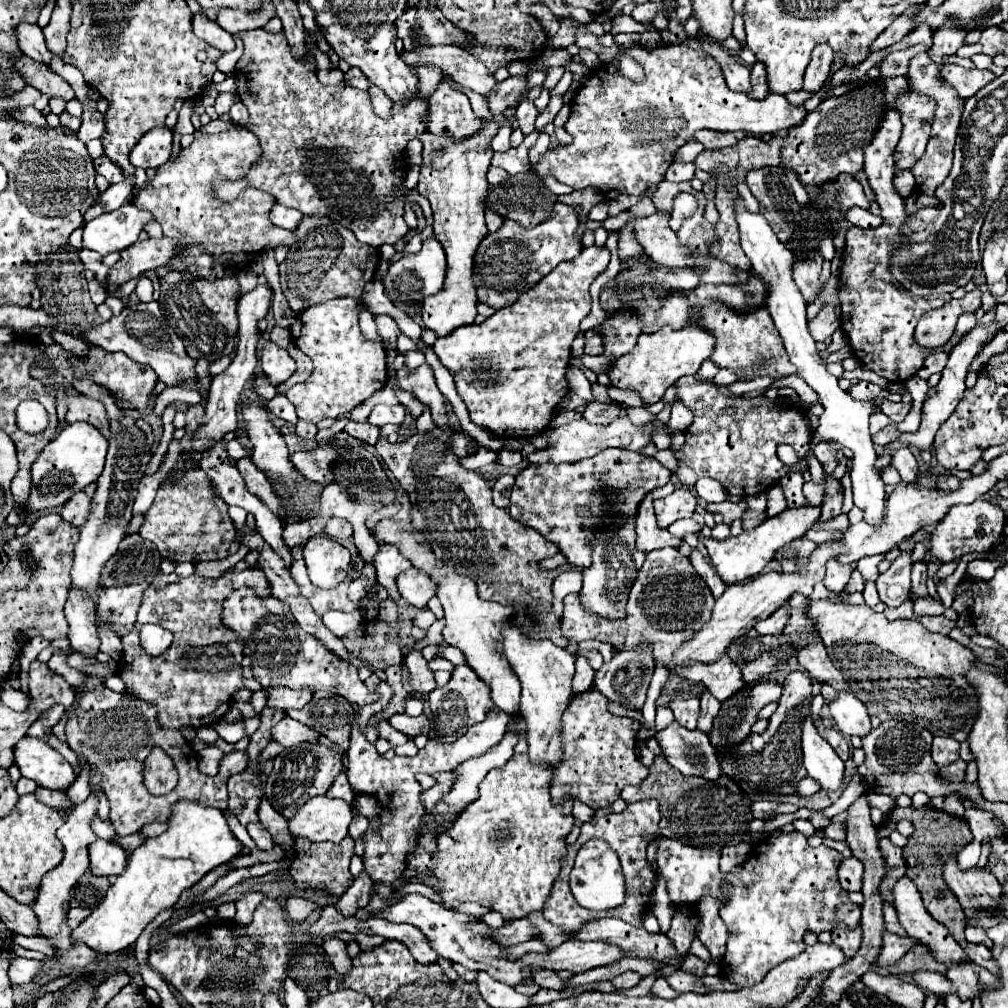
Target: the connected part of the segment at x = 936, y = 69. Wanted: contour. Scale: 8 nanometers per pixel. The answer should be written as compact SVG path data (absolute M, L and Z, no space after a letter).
M922 51L922 53L918 53L918 55L914 55L910 59L906 77L908 77L908 83L910 83L910 91L912 93L916 93L916 95L928 95L936 103L928 147L926 147L924 155L912 167L912 173L916 177L918 191L920 193L926 193L926 195L934 195L936 189L944 183L944 179L948 177L948 173L952 169L952 151L954 151L954 143L956 143L956 135L958 135L960 119L962 119L962 99L956 93L956 89L942 79L940 65L930 59L928 51Z

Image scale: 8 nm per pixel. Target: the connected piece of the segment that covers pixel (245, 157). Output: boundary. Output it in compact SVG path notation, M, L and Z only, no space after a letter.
M228 129L218 135L202 135L194 139L188 149L180 149L180 155L174 161L158 167L156 177L136 195L136 205L140 209L152 211L154 219L162 225L164 237L184 237L184 245L202 243L204 253L218 257L222 263L230 261L232 265L236 259L246 257L250 261L250 255L260 253L266 245L292 245L296 241L296 233L276 227L268 219L270 209L276 203L272 195L246 189L232 203L218 203L210 195L208 181L214 173L238 173L238 177L242 177L258 155L260 143L248 129Z

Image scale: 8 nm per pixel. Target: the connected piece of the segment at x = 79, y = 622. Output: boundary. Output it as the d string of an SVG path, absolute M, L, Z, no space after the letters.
M70 587L68 603L66 603L66 619L70 625L68 641L76 653L84 653L86 657L94 657L98 653L98 639L96 639L96 625L92 623L92 607L76 595Z

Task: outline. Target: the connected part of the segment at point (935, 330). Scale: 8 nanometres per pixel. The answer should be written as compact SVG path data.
M974 287L962 299L952 299L944 307L924 313L916 325L916 343L924 347L944 345L952 337L960 313L964 311L974 313L982 305L980 297L982 291Z

